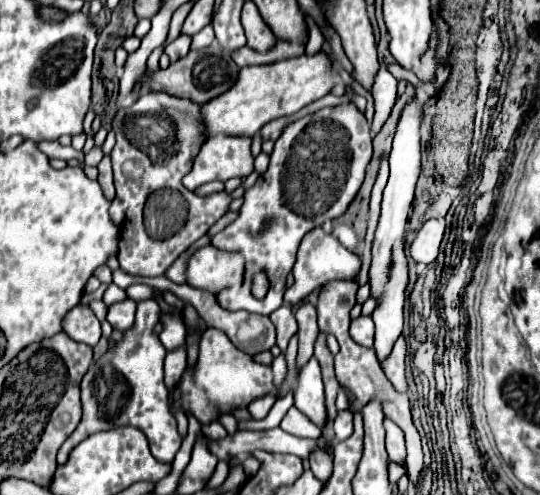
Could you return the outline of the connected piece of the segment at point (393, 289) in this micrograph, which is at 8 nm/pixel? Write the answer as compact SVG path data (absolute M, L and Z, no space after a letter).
M404 237L400 245L394 249L392 259L392 281L382 295L380 305L374 309L372 319L376 323L376 341L374 349L378 359L386 359L392 351L392 345L402 333L402 309L404 309L404 289L408 285L408 265L404 255Z

